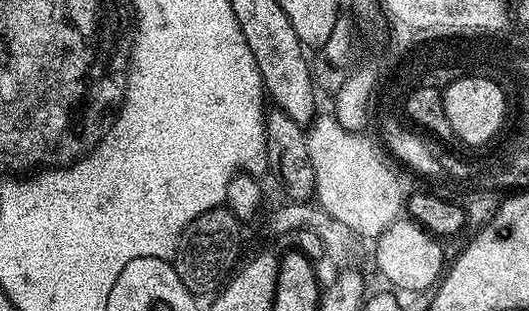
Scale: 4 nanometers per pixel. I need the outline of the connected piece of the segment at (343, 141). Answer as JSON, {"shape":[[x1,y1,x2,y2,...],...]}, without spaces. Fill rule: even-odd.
{"shape":[[331,113,315,115,306,138,313,170,314,198,317,205,332,218,348,226,355,237,377,238,388,225,399,219,399,214,389,210,387,199,379,202,379,208,372,208,372,186,379,186,380,195,392,198,403,185,397,174,386,165,387,157,382,157,377,146,362,135,366,134,340,126]]}

